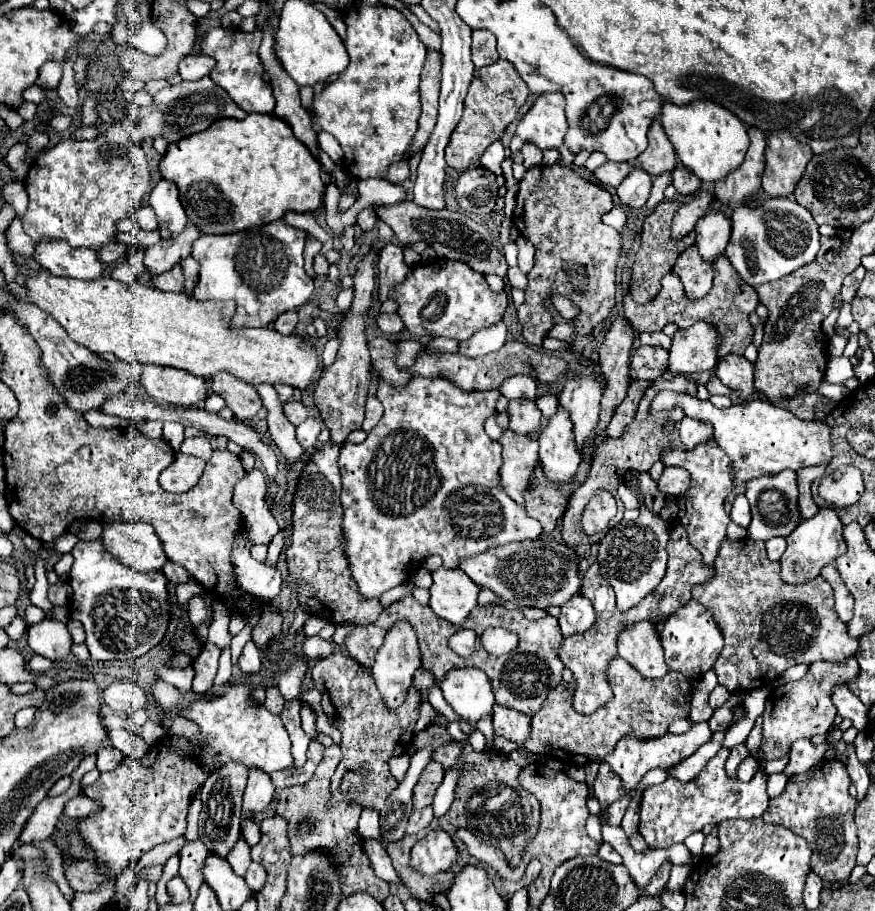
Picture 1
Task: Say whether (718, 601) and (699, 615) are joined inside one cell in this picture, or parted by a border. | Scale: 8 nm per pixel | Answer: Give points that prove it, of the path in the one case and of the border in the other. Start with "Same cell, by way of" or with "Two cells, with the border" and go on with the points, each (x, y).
Two cells, with the border (692, 597), (703, 604), (705, 608), (711, 610), (715, 620), (720, 624), (720, 629), (722, 629), (724, 636), (723, 649), (712, 669)

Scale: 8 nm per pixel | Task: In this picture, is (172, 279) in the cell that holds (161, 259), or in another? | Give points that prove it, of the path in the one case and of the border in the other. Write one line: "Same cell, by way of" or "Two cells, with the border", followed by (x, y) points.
Two cells, with the border (153, 279), (155, 278), (155, 276), (160, 276), (161, 274), (163, 274), (163, 272), (171, 270), (173, 266), (180, 265)

